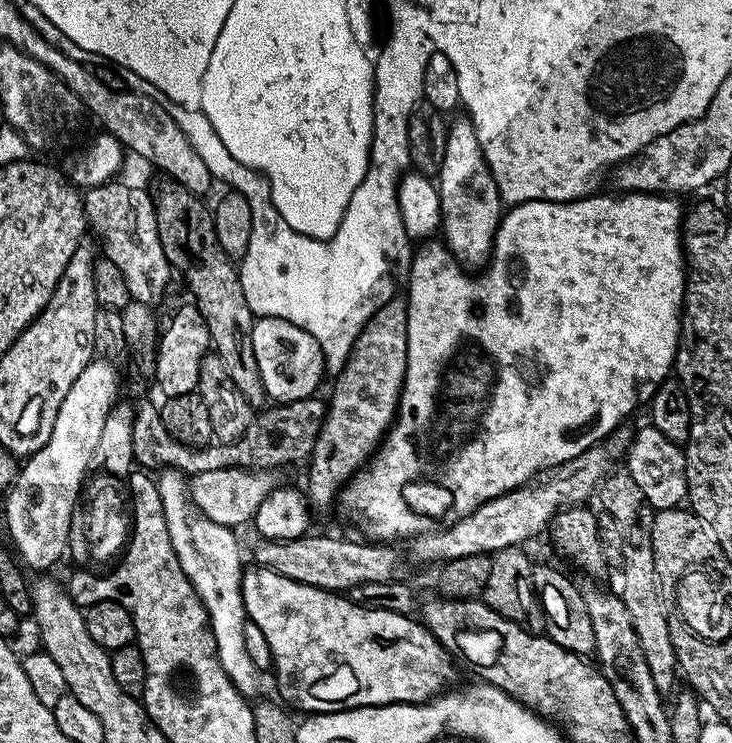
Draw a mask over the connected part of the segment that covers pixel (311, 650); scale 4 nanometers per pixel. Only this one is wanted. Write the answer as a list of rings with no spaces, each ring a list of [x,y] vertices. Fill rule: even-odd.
[[[252,566],[245,567],[240,578],[240,593],[244,603],[244,614],[254,626],[262,630],[272,655],[271,667],[276,668],[276,680],[280,683],[280,692],[285,696],[285,701],[296,699],[304,714],[319,714],[321,712],[345,712],[347,708],[374,708],[377,704],[422,704],[431,701],[441,695],[449,687],[448,684],[456,676],[456,668],[453,657],[446,649],[436,641],[436,635],[430,629],[424,627],[419,619],[412,616],[394,614],[390,610],[378,610],[377,608],[363,608],[348,599],[347,595],[327,592],[326,589],[318,589],[312,585],[304,585],[302,582],[283,577],[274,569]]]

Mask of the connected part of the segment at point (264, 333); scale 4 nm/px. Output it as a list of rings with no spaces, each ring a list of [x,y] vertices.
[[[261,316],[252,327],[252,341],[254,358],[258,358],[258,374],[262,374],[264,389],[273,401],[289,404],[317,391],[326,369],[320,344],[310,333],[282,318]]]

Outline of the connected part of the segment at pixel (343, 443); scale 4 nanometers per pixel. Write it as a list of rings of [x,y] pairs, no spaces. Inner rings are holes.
[[[394,298],[386,306],[378,309],[366,322],[350,350],[350,358],[341,372],[335,373],[336,385],[332,397],[327,397],[324,421],[316,439],[308,468],[308,488],[306,496],[313,505],[324,508],[337,499],[338,493],[375,453],[385,432],[396,419],[396,408],[400,404],[400,391],[404,389],[406,374],[406,350],[408,349],[408,302],[404,298]]]

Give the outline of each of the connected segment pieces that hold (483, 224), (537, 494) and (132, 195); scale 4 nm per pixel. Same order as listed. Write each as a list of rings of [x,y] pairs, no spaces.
[[[467,118],[451,121],[438,187],[443,243],[461,265],[483,265],[492,254],[492,239],[496,236],[496,227],[500,225],[502,201],[482,148],[478,146],[478,134],[474,134],[472,121]]]
[[[626,424],[620,425],[609,436],[608,443],[590,447],[578,458],[561,464],[546,483],[536,487],[527,484],[522,488],[516,488],[506,495],[488,500],[470,515],[463,516],[452,525],[420,532],[409,543],[413,556],[422,562],[436,564],[458,557],[495,554],[502,549],[523,545],[526,543],[524,541],[534,537],[543,529],[545,531],[559,509],[585,503],[586,498],[595,495],[604,477],[613,469],[614,454],[619,450],[620,453],[625,451],[632,443],[634,432],[628,427],[629,425]]]
[[[109,182],[100,184],[96,188],[87,189],[83,193],[84,215],[87,223],[104,239],[102,252],[107,260],[114,262],[118,270],[122,270],[122,278],[126,278],[126,286],[130,290],[133,301],[138,304],[156,306],[156,303],[164,296],[164,291],[168,288],[172,276],[174,280],[174,269],[168,263],[166,254],[162,250],[162,242],[158,238],[158,222],[156,221],[156,206],[151,195],[148,196],[140,188],[135,188],[132,184],[116,184]]]

